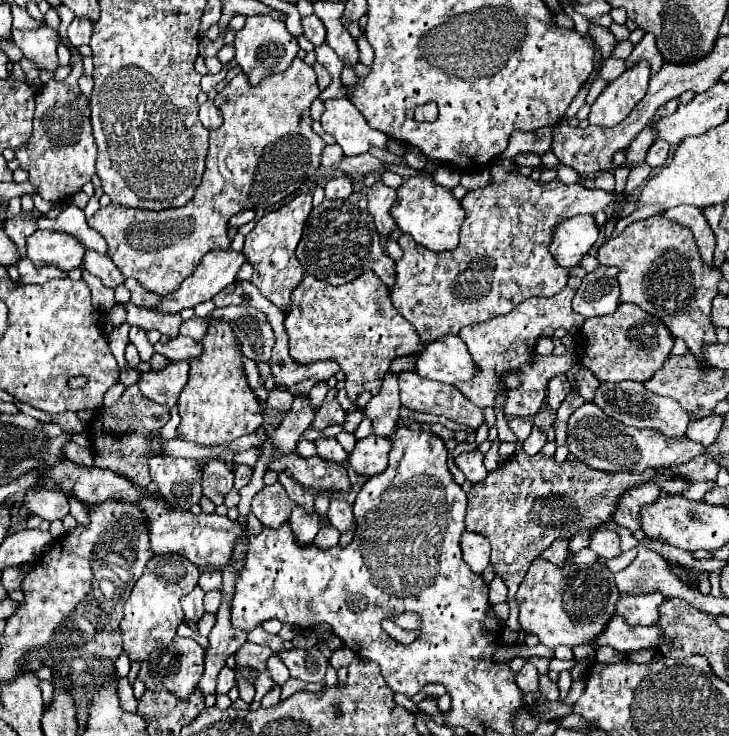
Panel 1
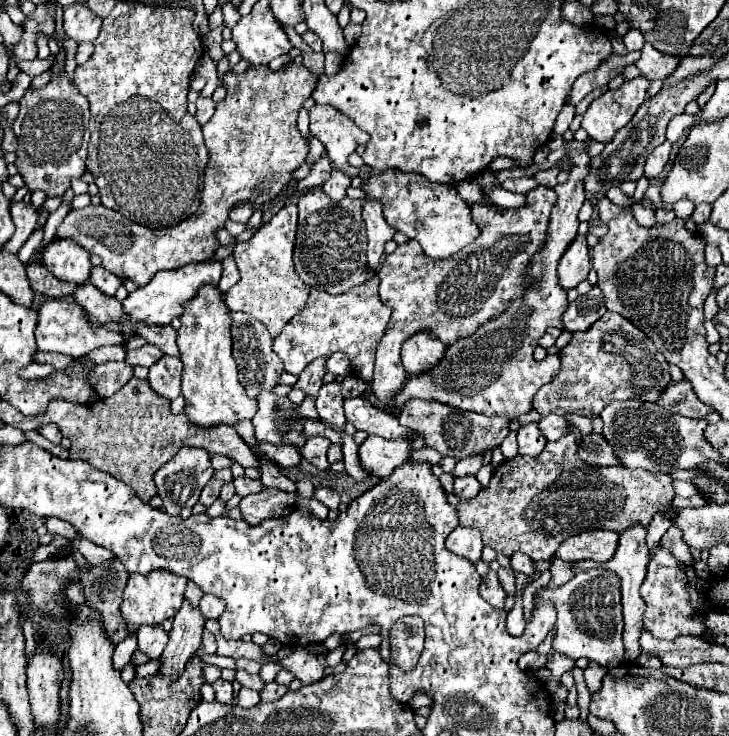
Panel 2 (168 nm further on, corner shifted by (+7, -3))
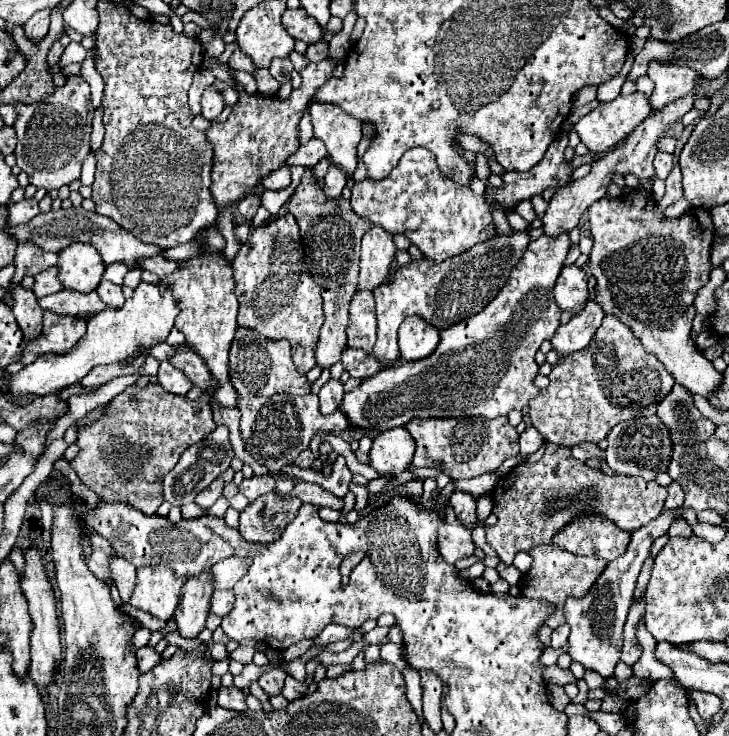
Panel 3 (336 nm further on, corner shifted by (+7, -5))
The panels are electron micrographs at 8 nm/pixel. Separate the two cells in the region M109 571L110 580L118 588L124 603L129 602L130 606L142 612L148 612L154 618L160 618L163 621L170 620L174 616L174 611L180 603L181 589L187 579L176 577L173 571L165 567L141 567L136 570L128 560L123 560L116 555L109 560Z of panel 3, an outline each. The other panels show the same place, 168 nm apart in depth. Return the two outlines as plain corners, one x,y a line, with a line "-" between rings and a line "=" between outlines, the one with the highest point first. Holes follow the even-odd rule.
116,555
109,560
109,571
111,574
111,581
119,590
119,595
124,603
130,601
130,595
135,588
136,583
136,569
128,560
123,560
=
141,567
136,573
130,606
148,612
154,618
170,620
180,603
181,589
187,579
176,577
165,567

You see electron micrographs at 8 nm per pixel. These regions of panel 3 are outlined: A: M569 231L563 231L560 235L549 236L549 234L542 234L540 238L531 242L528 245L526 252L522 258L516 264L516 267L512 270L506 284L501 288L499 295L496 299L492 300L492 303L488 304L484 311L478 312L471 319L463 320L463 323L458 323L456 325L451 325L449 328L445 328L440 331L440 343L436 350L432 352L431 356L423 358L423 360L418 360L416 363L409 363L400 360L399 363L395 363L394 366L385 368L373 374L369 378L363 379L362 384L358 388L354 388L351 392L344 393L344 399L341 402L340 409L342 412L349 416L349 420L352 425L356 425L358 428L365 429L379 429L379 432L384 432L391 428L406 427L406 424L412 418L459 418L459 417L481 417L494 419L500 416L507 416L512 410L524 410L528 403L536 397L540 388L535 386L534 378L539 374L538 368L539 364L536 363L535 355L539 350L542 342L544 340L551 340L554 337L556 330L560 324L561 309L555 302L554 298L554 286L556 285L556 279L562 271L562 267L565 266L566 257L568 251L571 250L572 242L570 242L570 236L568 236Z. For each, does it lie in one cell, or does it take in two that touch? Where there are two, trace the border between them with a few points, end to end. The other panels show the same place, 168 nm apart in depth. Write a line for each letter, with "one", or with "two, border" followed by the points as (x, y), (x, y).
A: one

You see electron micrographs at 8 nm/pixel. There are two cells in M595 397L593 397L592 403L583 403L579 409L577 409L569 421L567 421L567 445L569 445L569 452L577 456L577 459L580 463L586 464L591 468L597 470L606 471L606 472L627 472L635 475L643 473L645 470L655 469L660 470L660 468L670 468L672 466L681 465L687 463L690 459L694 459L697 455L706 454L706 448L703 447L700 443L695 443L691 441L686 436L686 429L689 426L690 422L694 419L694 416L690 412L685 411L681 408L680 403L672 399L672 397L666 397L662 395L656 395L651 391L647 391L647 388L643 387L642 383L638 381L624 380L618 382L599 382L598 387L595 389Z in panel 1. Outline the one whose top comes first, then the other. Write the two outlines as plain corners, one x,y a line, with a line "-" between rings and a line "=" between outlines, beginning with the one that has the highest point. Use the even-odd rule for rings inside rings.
638,381
599,382
594,395
592,402
612,419
638,429
651,428
661,431
668,438
686,436
686,429
694,419
694,416
681,408
680,403
675,399
647,391
647,388
=
583,403
567,421
567,445
569,452
577,456
580,463
606,472
627,472
635,475
645,470
670,468
687,463
697,455
706,454
700,443
683,438
668,438
663,432
651,428
625,425
612,419
595,403

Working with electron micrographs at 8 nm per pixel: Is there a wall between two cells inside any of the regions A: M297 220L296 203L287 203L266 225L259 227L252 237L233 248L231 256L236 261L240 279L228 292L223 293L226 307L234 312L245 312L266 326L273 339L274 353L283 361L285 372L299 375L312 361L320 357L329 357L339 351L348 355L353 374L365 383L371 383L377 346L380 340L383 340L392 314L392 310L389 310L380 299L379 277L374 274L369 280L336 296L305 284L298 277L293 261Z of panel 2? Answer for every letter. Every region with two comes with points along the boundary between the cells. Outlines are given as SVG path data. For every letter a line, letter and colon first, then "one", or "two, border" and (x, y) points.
A: two, border (311, 287), (308, 290), (305, 306), (281, 330), (275, 339)

